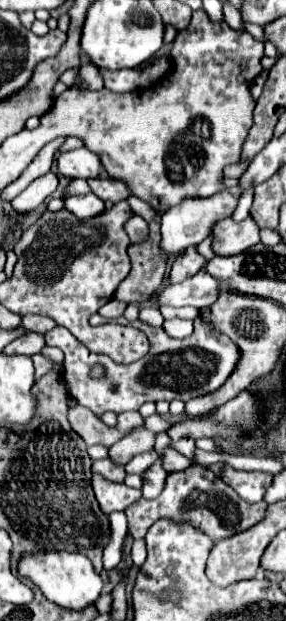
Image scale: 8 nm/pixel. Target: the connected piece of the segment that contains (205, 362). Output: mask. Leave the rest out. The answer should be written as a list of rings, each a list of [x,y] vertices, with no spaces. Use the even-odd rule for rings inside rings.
[[[201,317],[195,319],[193,335],[187,339],[181,339],[181,341],[167,337],[167,333],[161,327],[155,329],[141,321],[129,323],[129,321],[121,319],[121,323],[141,329],[151,343],[149,355],[131,365],[117,365],[105,355],[91,353],[65,327],[55,327],[45,333],[47,345],[59,347],[65,353],[63,381],[65,381],[67,393],[79,405],[89,407],[97,417],[101,417],[105,411],[113,411],[113,413],[137,411],[147,401],[153,401],[153,403],[173,401],[173,399],[189,401],[193,397],[213,393],[215,389],[219,389],[225,383],[225,379],[233,373],[233,369],[239,361],[239,349],[235,347],[235,343],[227,335],[221,335],[215,329],[211,329]],[[153,353],[163,353],[163,355],[153,355]],[[91,359],[95,365],[101,365],[105,369],[105,375],[101,379],[91,377],[91,369],[93,369]]]

